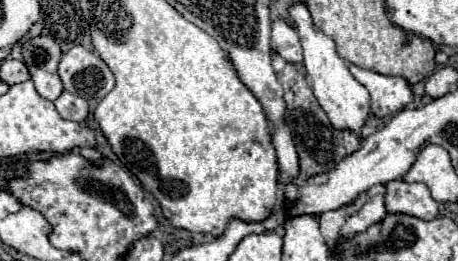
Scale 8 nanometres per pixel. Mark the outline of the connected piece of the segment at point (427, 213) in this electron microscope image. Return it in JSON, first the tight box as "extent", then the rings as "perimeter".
{"extent":[386,180,438,220],"perimeter":[[[392,180],[386,184],[386,210],[410,214],[420,220],[438,218],[438,202],[428,194],[428,188],[404,180]]]}

